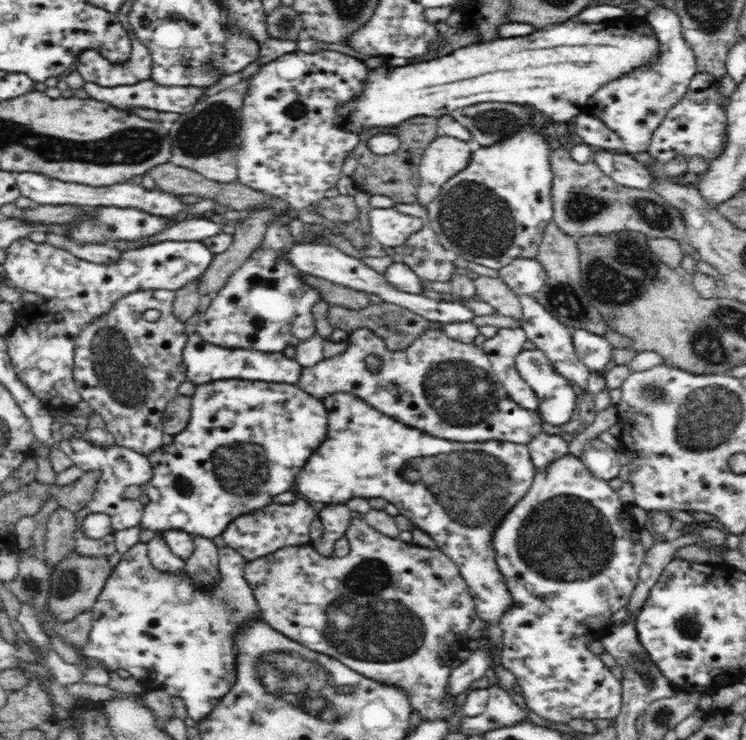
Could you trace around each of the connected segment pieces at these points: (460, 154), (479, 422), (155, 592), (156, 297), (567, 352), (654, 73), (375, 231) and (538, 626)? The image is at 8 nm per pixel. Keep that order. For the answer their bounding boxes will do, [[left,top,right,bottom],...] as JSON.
[[416,134,474,206],[296,328,544,444],[82,541,262,722],[73,289,188,456],[518,296,592,391],[583,5,698,155],[368,207,426,250],[491,453,646,724]]

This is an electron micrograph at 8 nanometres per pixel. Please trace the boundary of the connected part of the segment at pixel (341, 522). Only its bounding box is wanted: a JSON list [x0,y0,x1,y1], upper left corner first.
[314,504,352,558]

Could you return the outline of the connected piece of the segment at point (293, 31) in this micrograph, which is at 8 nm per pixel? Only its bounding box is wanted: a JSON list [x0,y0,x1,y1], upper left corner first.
[266,4,304,41]

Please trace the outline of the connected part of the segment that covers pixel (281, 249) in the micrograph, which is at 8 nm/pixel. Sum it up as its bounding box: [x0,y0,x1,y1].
[196,212,321,352]

